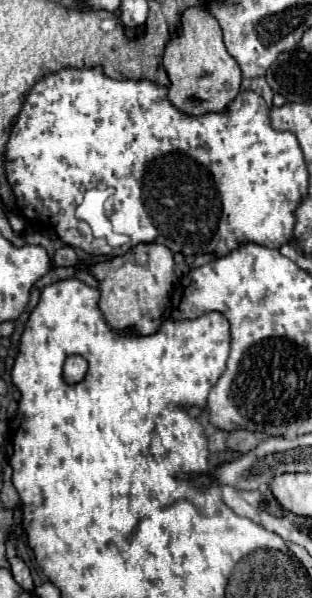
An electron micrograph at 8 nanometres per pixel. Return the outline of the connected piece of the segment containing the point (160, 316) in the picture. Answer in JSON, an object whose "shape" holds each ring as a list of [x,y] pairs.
{"shape":[[[141,243],[121,257],[89,265],[87,271],[97,279],[97,289],[101,293],[99,309],[105,323],[115,333],[137,333],[143,337],[157,333],[167,315],[175,281],[173,253],[165,245]]]}

